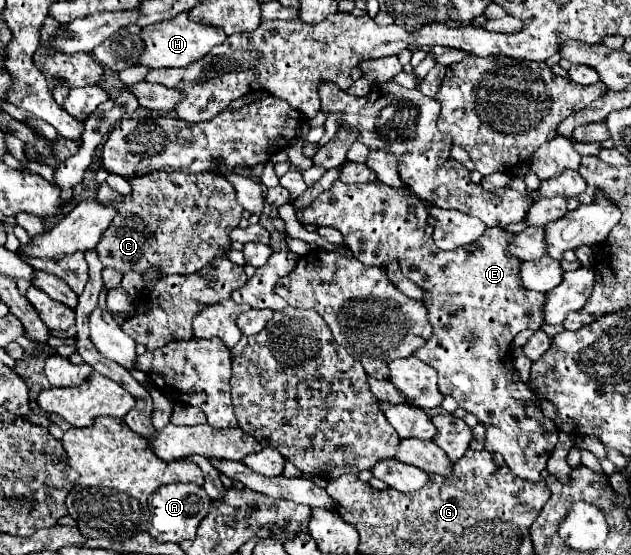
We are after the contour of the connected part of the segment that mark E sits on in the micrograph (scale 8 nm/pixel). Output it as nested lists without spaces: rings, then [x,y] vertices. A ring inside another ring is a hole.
[[[336,180],[330,190],[324,190],[314,202],[306,208],[296,208],[296,218],[300,224],[332,226],[342,232],[344,242],[350,246],[352,254],[364,266],[386,268],[390,260],[400,264],[400,270],[406,278],[418,284],[424,290],[422,302],[428,308],[428,320],[432,324],[432,338],[416,350],[416,358],[432,366],[438,372],[438,388],[442,394],[450,394],[460,408],[474,414],[480,424],[486,428],[488,452],[500,452],[512,472],[524,480],[542,480],[540,472],[546,468],[550,452],[558,442],[558,432],[536,412],[528,408],[528,386],[520,380],[518,370],[512,362],[512,340],[518,332],[540,328],[540,304],[544,304],[544,294],[520,288],[520,262],[512,260],[504,248],[514,234],[504,232],[502,228],[486,228],[486,232],[472,244],[456,248],[450,252],[440,252],[424,228],[428,226],[426,206],[410,196],[398,194],[386,184],[344,184]]]

